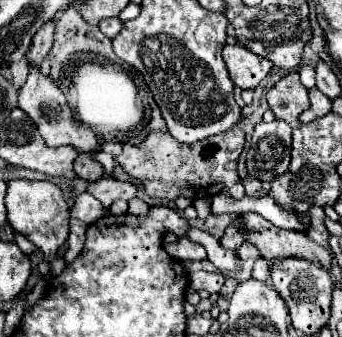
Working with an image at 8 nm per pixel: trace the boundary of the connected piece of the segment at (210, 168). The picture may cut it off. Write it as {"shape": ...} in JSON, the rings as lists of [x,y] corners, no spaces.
{"shape":[[[232,126],[230,130],[218,136],[208,136],[194,144],[176,142],[176,138],[172,138],[168,132],[154,130],[140,146],[126,144],[124,152],[116,158],[116,162],[124,168],[128,176],[142,184],[144,192],[150,198],[160,200],[176,200],[178,196],[186,196],[192,200],[212,198],[216,192],[222,192],[224,188],[230,190],[232,198],[244,198],[244,186],[236,172],[236,162],[242,148],[244,132],[238,126]]]}

